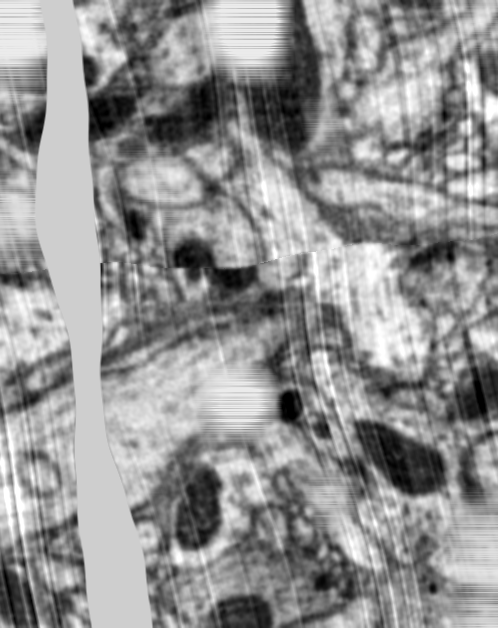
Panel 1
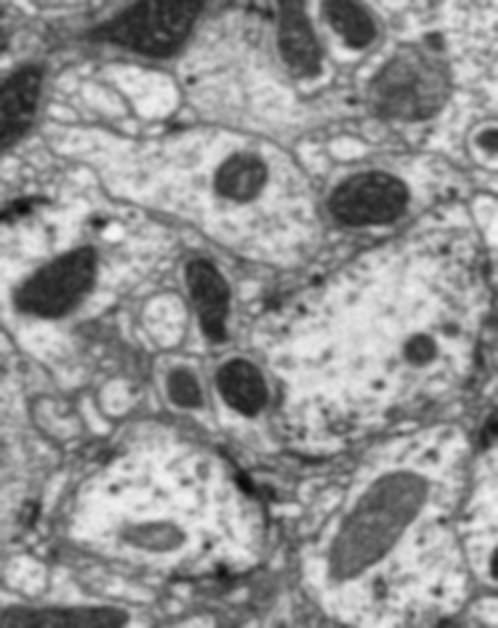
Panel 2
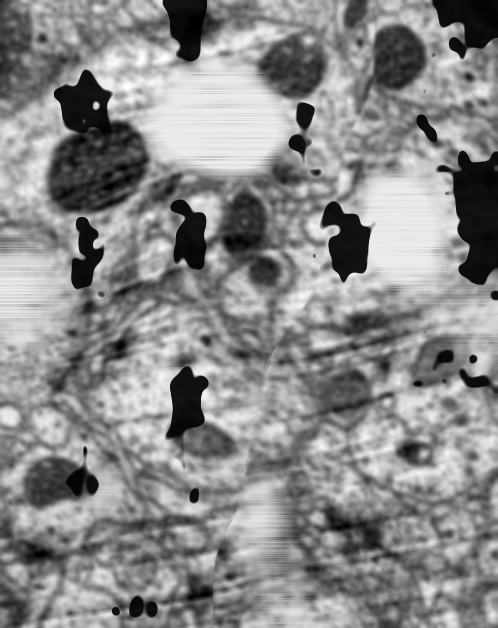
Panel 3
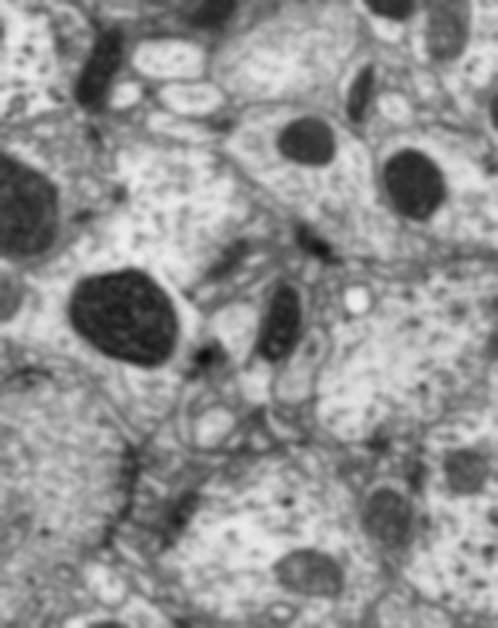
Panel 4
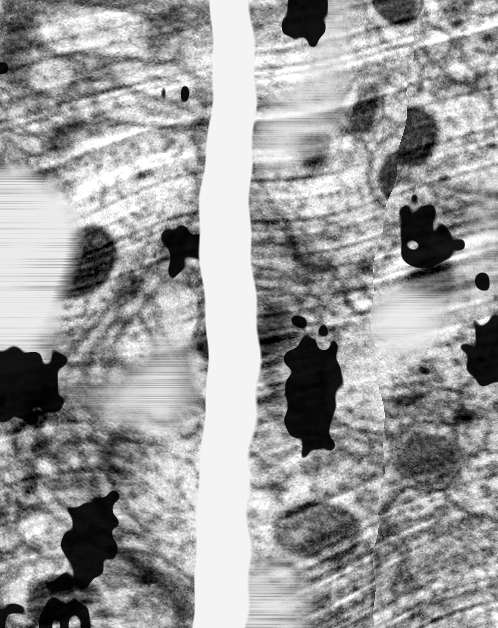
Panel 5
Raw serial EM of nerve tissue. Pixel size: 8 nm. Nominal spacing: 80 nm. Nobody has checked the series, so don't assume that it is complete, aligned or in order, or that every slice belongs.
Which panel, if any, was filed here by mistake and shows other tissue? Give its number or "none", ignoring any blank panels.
1

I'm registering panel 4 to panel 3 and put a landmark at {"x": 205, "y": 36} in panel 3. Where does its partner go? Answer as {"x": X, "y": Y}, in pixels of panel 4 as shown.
{"x": 218, "y": 126}

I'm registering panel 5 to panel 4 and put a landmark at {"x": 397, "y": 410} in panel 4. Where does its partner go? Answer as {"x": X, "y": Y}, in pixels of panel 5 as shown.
{"x": 429, "y": 363}

